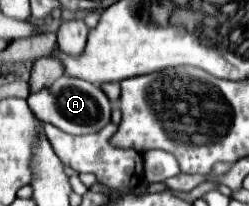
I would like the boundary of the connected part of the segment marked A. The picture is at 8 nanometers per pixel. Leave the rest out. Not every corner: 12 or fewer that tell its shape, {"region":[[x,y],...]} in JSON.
{"region":[[59,77],[29,95],[39,121],[73,135],[111,121],[101,87]]}

